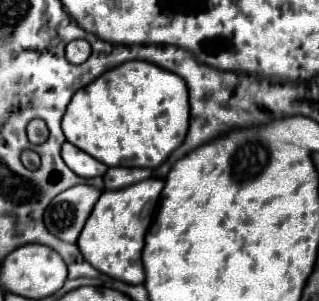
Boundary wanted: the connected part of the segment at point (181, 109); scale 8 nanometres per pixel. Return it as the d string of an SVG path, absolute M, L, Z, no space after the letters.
M126 61L124 65L114 67L100 75L92 85L80 89L62 119L62 131L66 139L78 149L86 151L94 159L102 161L108 167L160 167L168 155L182 145L190 123L190 105L188 105L188 87L182 77L160 69L148 61Z

